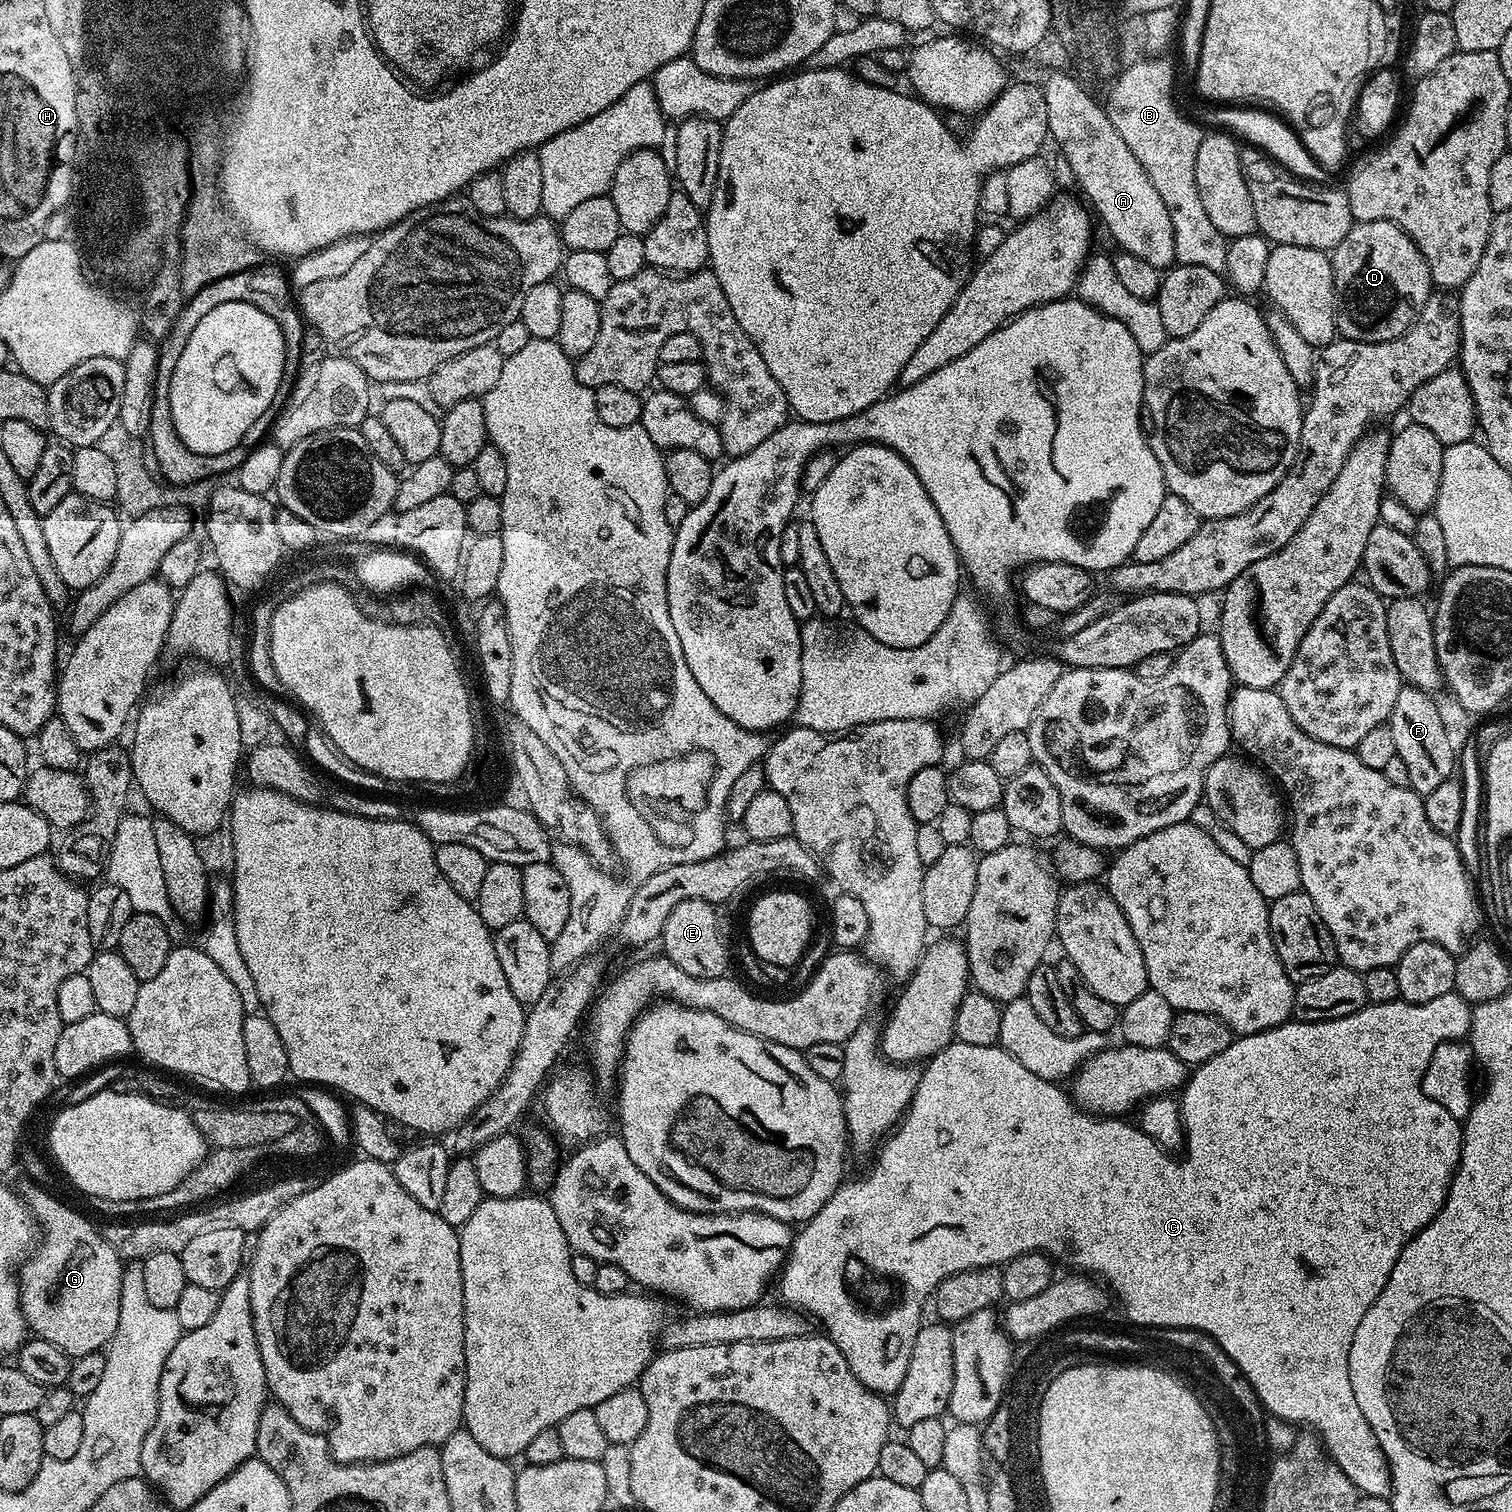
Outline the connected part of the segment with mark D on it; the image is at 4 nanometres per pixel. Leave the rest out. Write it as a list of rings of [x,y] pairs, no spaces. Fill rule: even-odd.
[[[1379,220],[1378,222],[1353,223],[1352,228],[1346,234],[1346,238],[1342,238],[1342,242],[1338,242],[1338,246],[1331,249],[1330,259],[1332,261],[1334,290],[1336,291],[1336,331],[1345,340],[1357,340],[1363,344],[1369,344],[1370,342],[1390,342],[1390,338],[1398,338],[1415,322],[1416,315],[1424,309],[1424,304],[1427,302],[1429,296],[1433,295],[1434,285],[1426,258],[1418,250],[1416,243],[1394,222]]]

